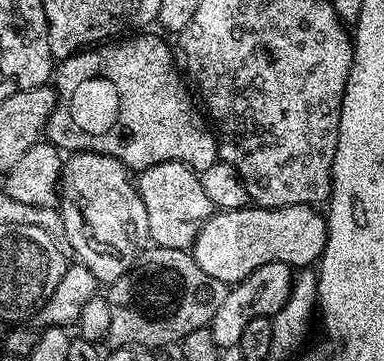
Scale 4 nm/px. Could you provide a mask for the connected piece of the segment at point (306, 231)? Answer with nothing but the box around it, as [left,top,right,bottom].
[190,204,328,284]

